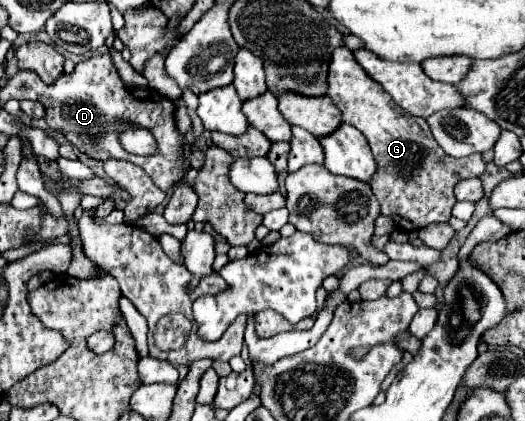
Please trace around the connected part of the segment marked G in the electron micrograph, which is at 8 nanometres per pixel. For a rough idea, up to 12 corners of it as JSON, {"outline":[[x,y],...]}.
{"outline":[[331,54],[327,96],[371,146],[369,180],[399,230],[449,222],[453,158],[353,60]]}

